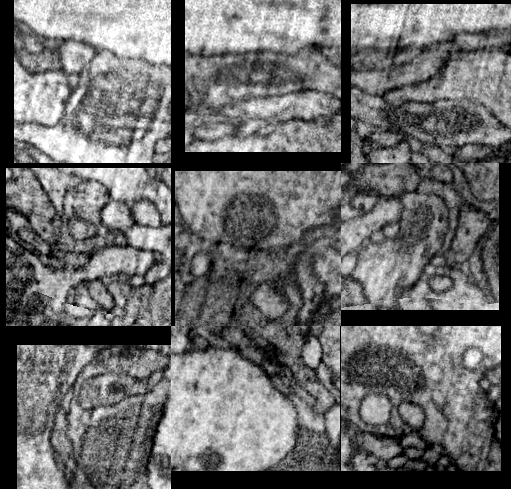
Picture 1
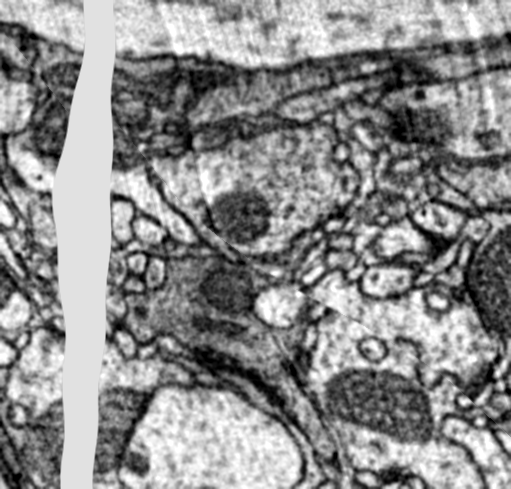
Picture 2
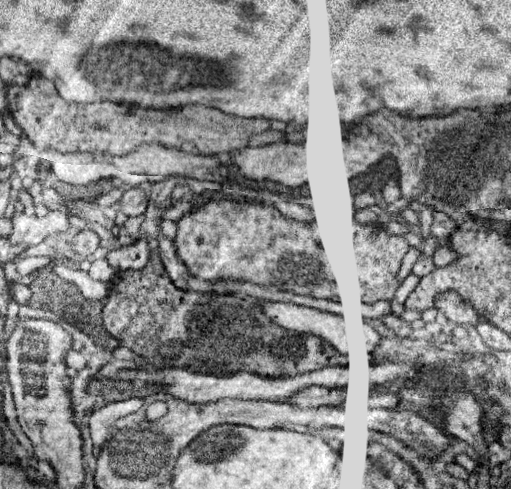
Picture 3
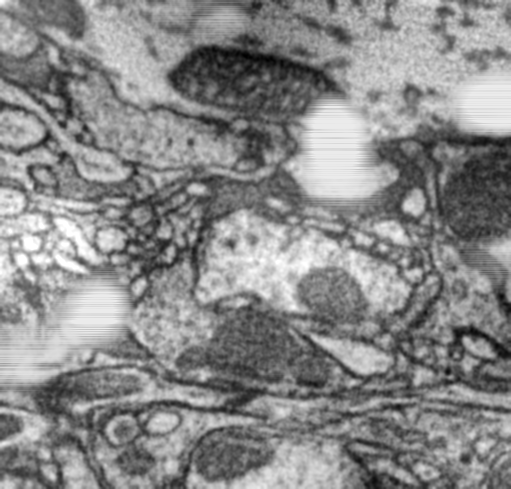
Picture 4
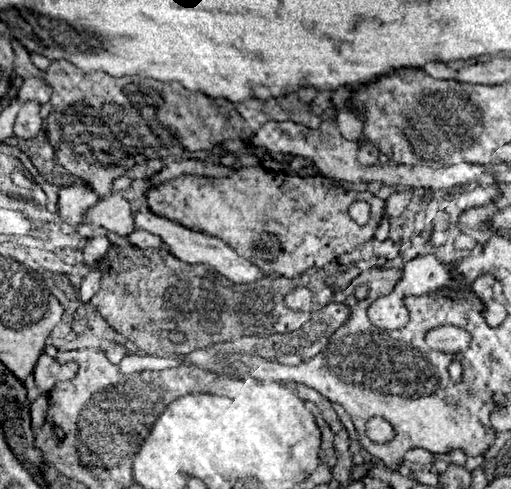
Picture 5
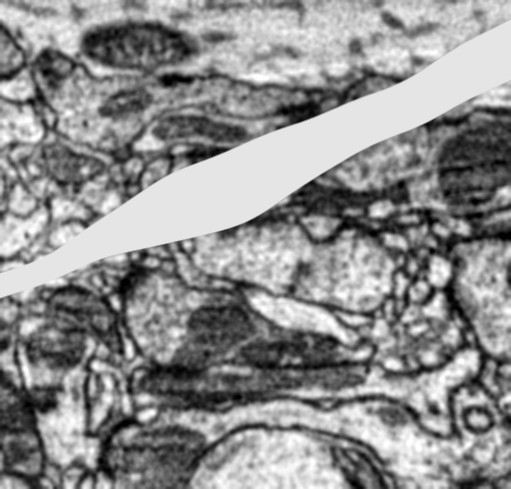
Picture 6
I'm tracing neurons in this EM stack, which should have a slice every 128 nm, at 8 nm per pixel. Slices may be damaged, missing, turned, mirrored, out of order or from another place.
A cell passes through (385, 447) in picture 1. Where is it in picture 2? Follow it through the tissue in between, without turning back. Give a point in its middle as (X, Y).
(366, 480)

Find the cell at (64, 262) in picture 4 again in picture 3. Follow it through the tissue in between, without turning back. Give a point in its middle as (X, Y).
(93, 290)

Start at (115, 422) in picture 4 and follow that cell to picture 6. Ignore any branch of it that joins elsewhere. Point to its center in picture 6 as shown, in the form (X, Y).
(148, 415)

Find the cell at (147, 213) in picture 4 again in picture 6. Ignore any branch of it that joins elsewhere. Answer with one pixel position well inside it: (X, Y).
(133, 167)

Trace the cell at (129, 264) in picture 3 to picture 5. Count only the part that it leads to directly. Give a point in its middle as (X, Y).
(139, 238)

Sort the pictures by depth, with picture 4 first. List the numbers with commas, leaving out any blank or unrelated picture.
4, 3, 6, 5, 2, 1

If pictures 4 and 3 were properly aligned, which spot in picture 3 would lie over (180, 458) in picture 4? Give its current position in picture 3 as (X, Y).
(171, 452)

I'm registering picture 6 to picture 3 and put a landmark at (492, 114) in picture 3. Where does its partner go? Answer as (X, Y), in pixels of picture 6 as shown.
(509, 123)

